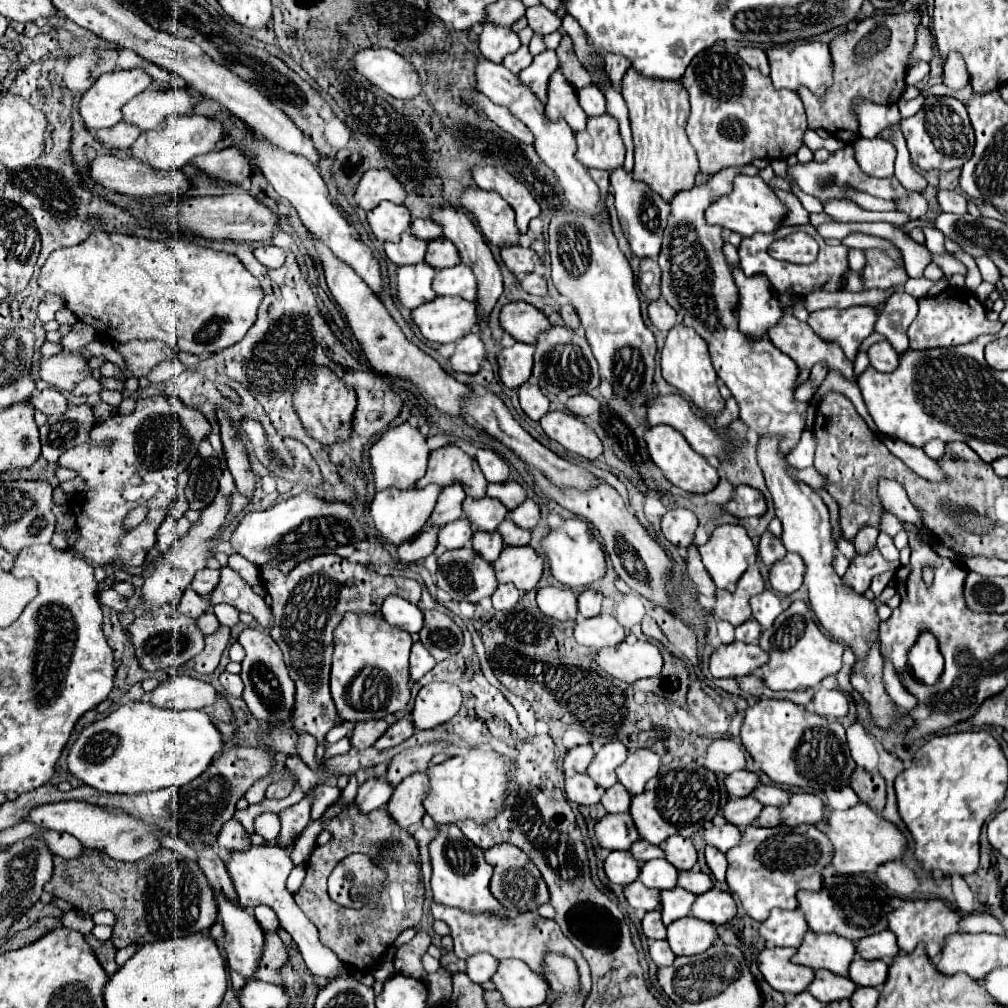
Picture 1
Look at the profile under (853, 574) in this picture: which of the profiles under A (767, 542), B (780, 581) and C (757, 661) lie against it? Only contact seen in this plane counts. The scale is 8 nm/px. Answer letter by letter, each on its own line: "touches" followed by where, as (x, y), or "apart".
A: apart
B: apart
C: apart

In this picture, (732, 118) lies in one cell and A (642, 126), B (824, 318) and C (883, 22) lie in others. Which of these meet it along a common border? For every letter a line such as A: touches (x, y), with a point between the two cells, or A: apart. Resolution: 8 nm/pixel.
A: touches (686, 132)
B: apart
C: touches (804, 109)

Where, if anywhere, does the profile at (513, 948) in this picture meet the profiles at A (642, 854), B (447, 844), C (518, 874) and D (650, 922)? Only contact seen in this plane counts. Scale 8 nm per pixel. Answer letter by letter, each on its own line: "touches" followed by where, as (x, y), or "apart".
A: apart
B: touches (471, 913)
C: touches (523, 912)
D: apart

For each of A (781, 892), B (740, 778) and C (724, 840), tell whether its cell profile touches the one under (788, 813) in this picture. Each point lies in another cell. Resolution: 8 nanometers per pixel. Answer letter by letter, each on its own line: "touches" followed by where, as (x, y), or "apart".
A: touches (799, 825)
B: apart
C: apart

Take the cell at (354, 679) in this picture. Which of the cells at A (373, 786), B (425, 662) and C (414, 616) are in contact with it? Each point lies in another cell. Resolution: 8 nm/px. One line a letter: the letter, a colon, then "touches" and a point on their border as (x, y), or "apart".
A: apart
B: touches (409, 663)
C: touches (395, 625)

